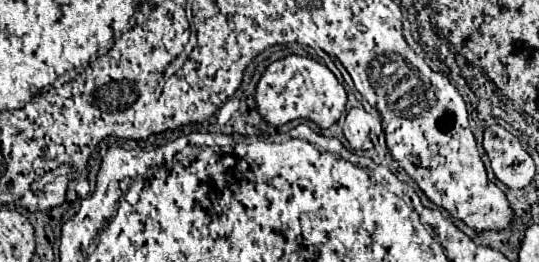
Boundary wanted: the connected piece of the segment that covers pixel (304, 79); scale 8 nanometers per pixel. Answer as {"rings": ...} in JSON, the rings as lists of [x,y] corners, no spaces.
{"rings":[[[291,54],[271,62],[265,68],[255,88],[255,102],[257,102],[257,112],[263,116],[267,124],[283,126],[291,120],[305,118],[321,128],[329,128],[343,114],[347,92],[325,64],[307,56]]]}

